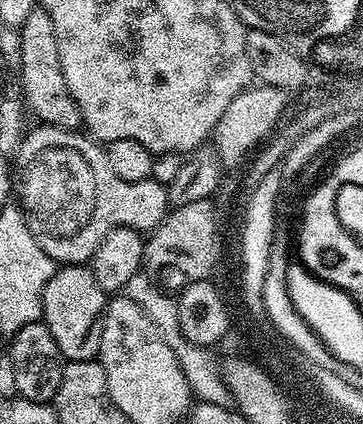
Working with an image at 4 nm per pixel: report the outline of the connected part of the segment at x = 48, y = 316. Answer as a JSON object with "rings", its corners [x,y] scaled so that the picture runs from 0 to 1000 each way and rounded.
{"rings":[[[242,623],[168,625],[146,642],[113,698],[113,743],[179,851],[251,851],[275,835],[292,717],[295,696],[284,677],[262,667],[262,649]]]}

